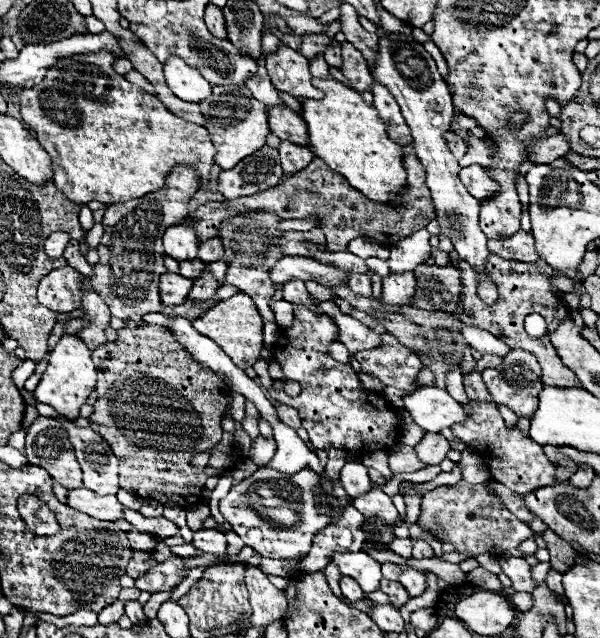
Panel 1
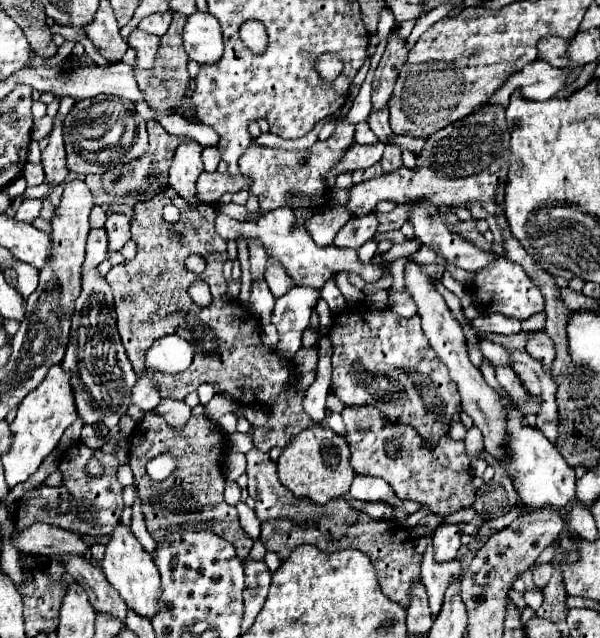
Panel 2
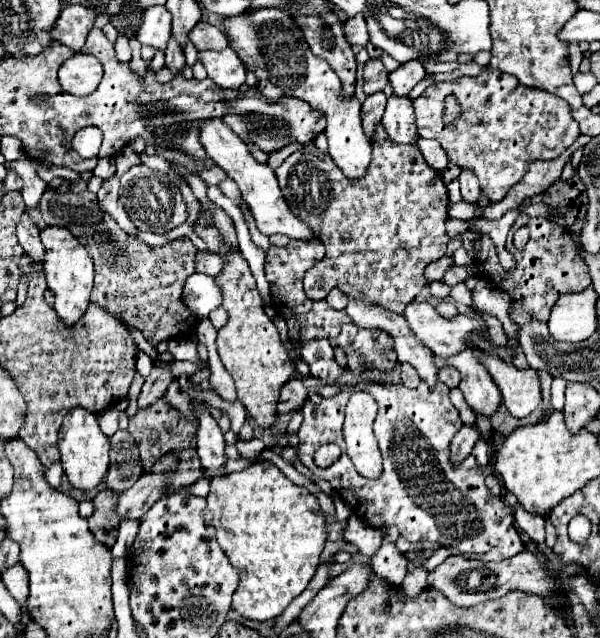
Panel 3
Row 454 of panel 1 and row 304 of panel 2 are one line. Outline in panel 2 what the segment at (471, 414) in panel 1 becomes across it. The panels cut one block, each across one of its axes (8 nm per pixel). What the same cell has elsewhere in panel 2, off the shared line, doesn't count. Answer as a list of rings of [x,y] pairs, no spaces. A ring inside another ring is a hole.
[[[498,256],[498,260],[492,266],[476,272],[474,292],[484,312],[496,312],[496,314],[518,318],[518,320],[526,320],[532,314],[544,310],[544,296],[540,288],[532,282],[532,278],[524,272],[520,264],[514,264],[506,260],[504,256]]]

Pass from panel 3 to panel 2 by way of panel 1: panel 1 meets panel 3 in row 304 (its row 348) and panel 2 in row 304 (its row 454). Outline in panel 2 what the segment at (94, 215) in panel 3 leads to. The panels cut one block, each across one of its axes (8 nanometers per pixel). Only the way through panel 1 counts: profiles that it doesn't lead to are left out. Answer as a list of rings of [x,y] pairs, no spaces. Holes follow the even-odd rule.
[[[166,186],[160,194],[152,196],[146,202],[138,202],[134,206],[136,218],[130,220],[124,214],[110,214],[106,220],[106,232],[108,232],[108,252],[118,252],[124,248],[124,244],[130,240],[130,228],[132,228],[132,240],[138,244],[138,254],[134,260],[128,260],[126,264],[114,266],[106,280],[114,292],[114,304],[118,314],[118,332],[122,338],[122,344],[126,348],[126,354],[134,366],[134,372],[142,376],[146,372],[144,354],[146,350],[158,340],[160,336],[178,334],[180,338],[190,340],[190,344],[196,348],[194,362],[188,370],[180,374],[162,374],[156,372],[152,380],[156,380],[156,390],[162,398],[176,398],[184,400],[190,392],[196,392],[200,384],[212,384],[216,394],[230,396],[234,402],[240,402],[244,406],[248,404],[260,404],[266,406],[270,418],[262,428],[252,428],[252,442],[254,448],[260,452],[270,452],[274,446],[286,448],[292,436],[300,434],[304,428],[310,428],[316,424],[302,406],[306,390],[298,390],[290,384],[290,380],[296,374],[296,366],[292,360],[280,358],[276,350],[264,348],[260,340],[260,324],[250,314],[250,330],[248,330],[248,316],[242,316],[242,310],[238,310],[238,324],[228,326],[224,320],[228,318],[226,302],[222,300],[222,294],[226,292],[226,280],[222,274],[222,266],[228,258],[226,254],[226,240],[218,236],[214,230],[216,220],[216,208],[210,204],[200,204],[192,210],[184,198],[180,198],[170,186]],[[166,204],[174,204],[180,210],[180,222],[174,224],[174,230],[178,238],[170,238],[170,228],[162,220],[162,208]],[[188,252],[198,252],[206,258],[206,270],[202,274],[194,274],[184,268],[184,260]],[[196,280],[204,280],[210,286],[212,292],[212,304],[208,308],[192,306],[192,300],[188,296],[188,286]]]

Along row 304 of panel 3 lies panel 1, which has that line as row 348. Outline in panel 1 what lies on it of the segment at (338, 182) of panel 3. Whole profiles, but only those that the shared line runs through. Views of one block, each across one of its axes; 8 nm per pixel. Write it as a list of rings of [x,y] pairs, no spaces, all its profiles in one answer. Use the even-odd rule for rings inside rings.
[[[382,334],[382,346],[374,350],[358,352],[360,368],[382,380],[384,386],[412,392],[416,388],[416,376],[424,368],[414,352],[408,352],[394,336]]]

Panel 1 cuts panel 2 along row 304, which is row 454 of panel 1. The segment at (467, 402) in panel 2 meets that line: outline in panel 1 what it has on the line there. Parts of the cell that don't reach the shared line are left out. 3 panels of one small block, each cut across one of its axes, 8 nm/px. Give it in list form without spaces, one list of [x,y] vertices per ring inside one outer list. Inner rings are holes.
[[[426,432],[414,450],[424,464],[434,466],[434,464],[440,464],[446,458],[446,454],[450,452],[450,442],[442,434]]]

